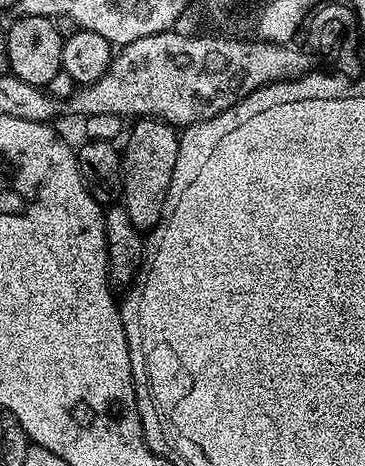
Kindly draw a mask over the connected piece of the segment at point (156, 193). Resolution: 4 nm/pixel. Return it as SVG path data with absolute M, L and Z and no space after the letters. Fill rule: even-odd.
M139 118L130 125L126 133L127 149L122 149L123 195L121 207L133 218L133 226L150 230L159 225L159 219L167 209L170 179L173 178L174 163L177 162L180 133L176 125L165 120Z

